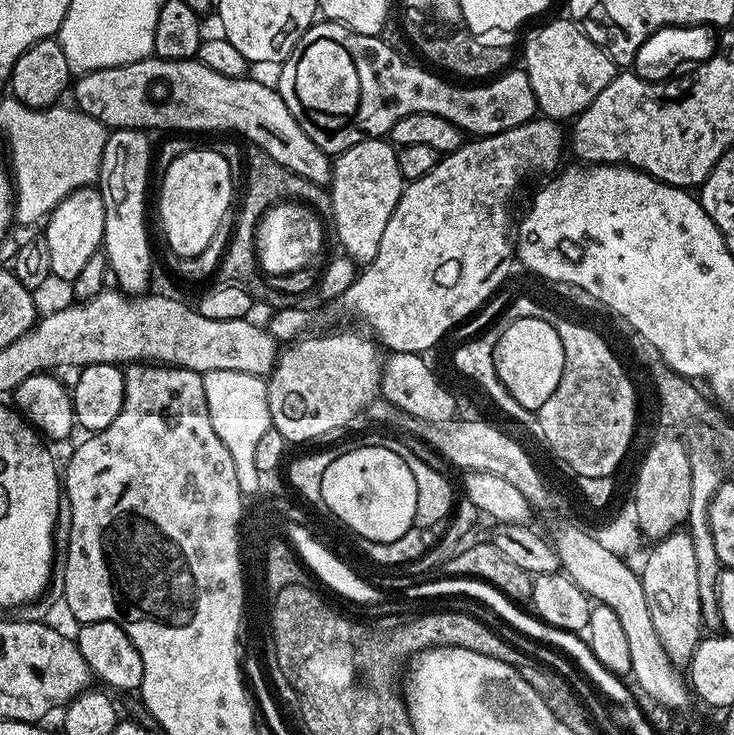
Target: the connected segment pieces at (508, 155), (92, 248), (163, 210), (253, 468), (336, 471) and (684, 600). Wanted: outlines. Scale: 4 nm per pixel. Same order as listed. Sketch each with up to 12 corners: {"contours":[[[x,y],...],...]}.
{"contours":[[[561,121],[468,138],[411,181],[339,303],[428,354],[510,258]],[[99,187],[75,188],[43,225],[52,275],[71,282],[106,226]],[[212,148],[174,157],[160,184],[173,257],[225,223],[232,168]],[[203,373],[214,434],[245,497],[259,493],[254,450],[272,427],[268,382]],[[364,448],[332,464],[323,504],[392,540],[417,523],[403,455]],[[687,531],[655,541],[639,573],[662,650],[686,666],[702,639]]]}

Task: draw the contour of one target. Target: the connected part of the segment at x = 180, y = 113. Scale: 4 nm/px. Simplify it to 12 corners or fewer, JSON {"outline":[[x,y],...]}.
{"outline":[[199,59],[77,75],[105,128],[237,132],[309,185],[329,153],[279,91]]}

